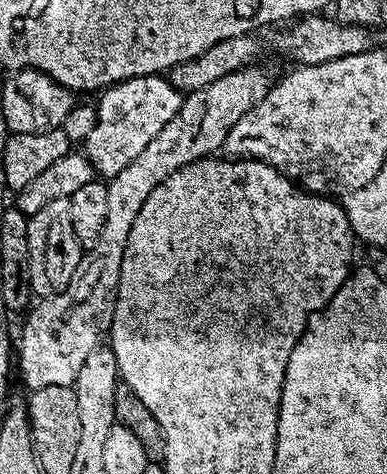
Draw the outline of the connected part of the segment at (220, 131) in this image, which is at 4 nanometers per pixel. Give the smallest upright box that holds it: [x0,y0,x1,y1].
[18,66,274,391]

